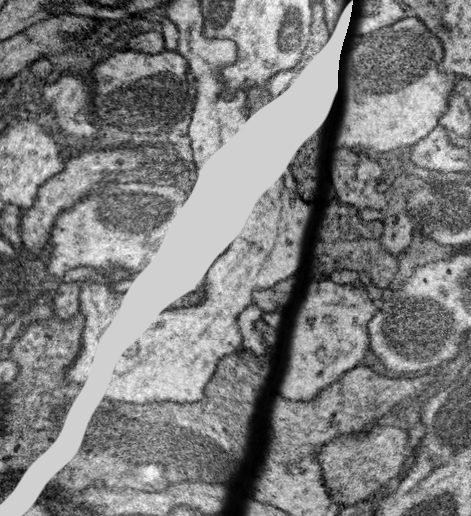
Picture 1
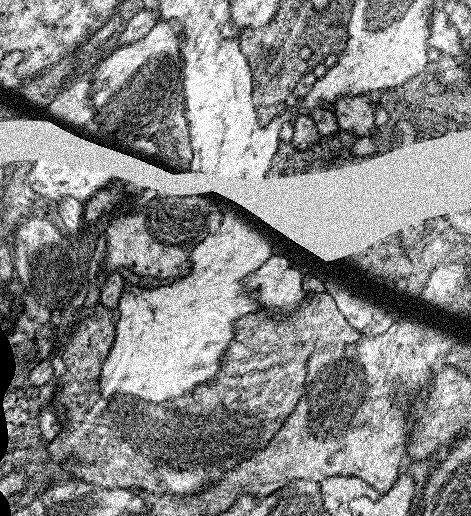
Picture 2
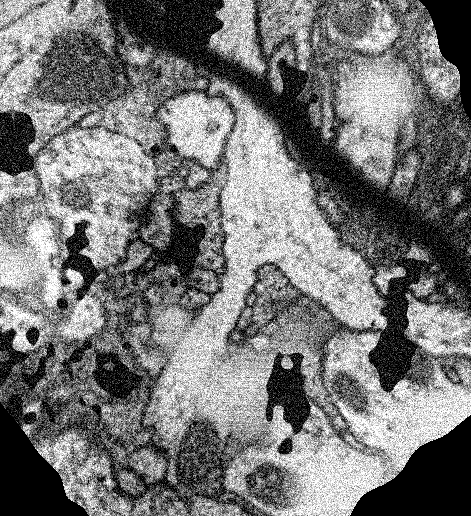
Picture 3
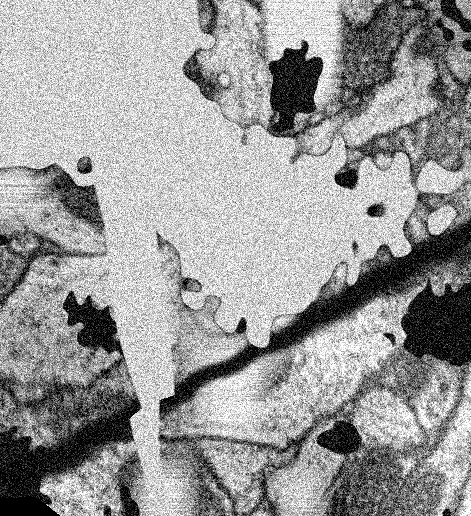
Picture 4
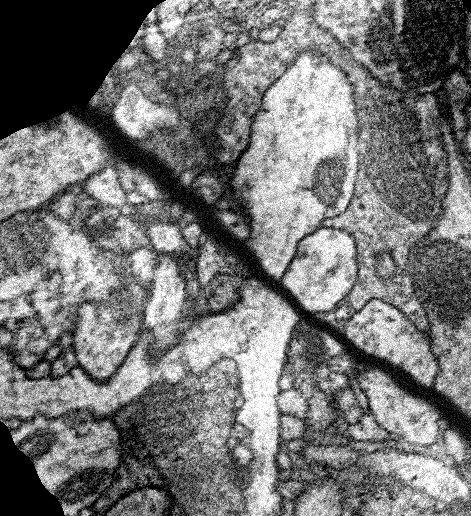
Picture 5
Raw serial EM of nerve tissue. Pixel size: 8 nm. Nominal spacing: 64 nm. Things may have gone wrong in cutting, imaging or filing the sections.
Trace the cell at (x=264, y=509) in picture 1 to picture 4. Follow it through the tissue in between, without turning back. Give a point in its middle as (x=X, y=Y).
(x=240, y=466)

